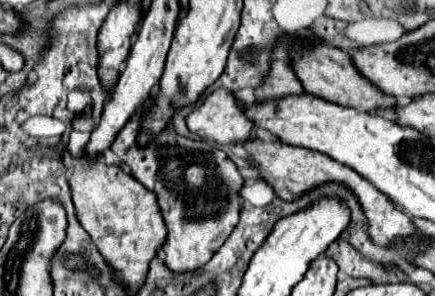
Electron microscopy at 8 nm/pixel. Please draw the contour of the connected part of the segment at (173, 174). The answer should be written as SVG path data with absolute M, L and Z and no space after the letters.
M153 94L127 120L127 124L115 136L111 150L131 170L133 178L157 194L163 220L167 224L167 240L163 244L165 264L173 272L187 272L209 262L235 228L241 208L239 188L243 186L243 178L215 142L189 140L179 136L171 126L159 132L155 140L139 146L137 138L145 116L151 112L151 100Z

